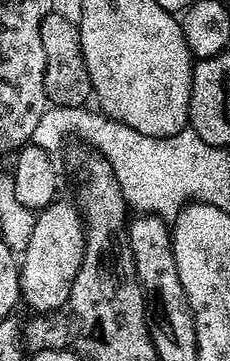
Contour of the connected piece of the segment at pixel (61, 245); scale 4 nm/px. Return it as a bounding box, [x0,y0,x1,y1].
[20,198,86,314]

